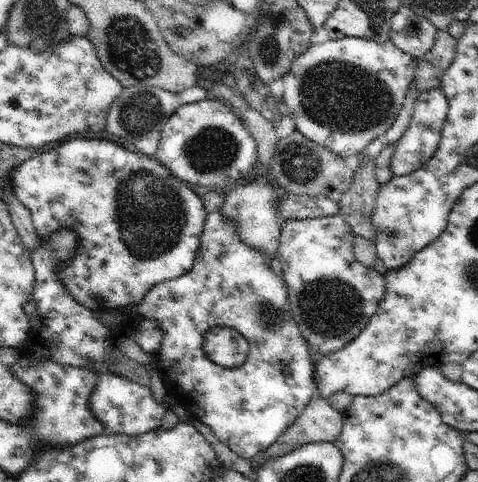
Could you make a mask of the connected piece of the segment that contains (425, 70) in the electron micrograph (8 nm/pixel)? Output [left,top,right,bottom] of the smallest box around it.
[413,30,458,93]

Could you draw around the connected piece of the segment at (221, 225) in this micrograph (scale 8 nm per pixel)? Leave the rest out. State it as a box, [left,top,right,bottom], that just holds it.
[133,208,319,459]

